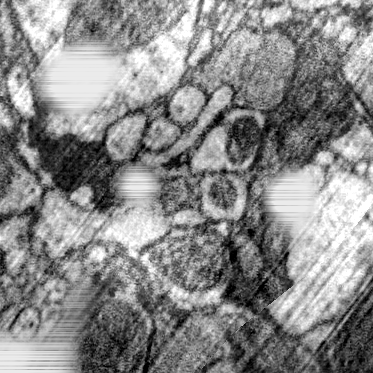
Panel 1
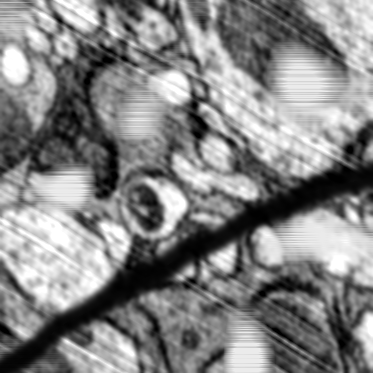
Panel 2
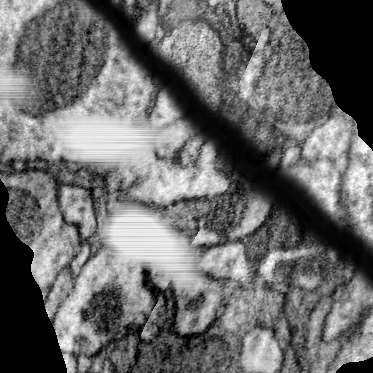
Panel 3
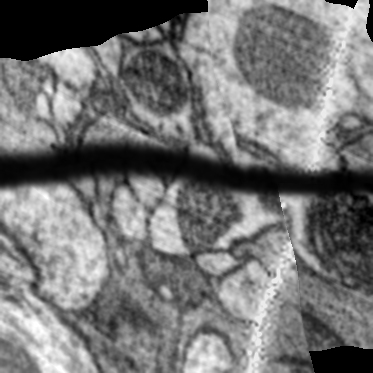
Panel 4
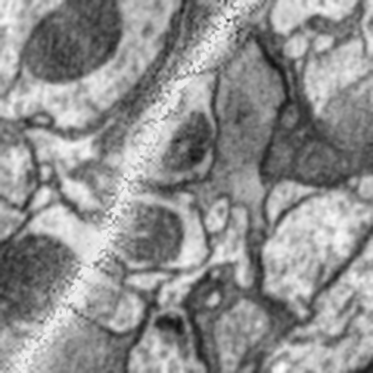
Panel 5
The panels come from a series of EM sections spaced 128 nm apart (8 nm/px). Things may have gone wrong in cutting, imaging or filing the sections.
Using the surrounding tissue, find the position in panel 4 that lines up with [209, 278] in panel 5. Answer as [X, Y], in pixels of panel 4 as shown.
[158, 265]

